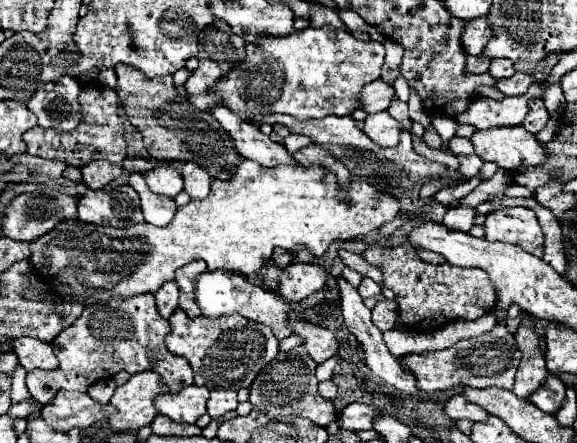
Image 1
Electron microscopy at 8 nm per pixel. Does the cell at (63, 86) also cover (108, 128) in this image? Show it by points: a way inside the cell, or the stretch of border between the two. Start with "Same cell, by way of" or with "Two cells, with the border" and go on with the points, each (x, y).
Two cells, with the border (50, 128), (57, 130), (57, 132), (74, 132), (77, 129), (81, 121), (81, 113), (79, 113), (81, 106), (78, 100), (81, 91), (80, 83)

